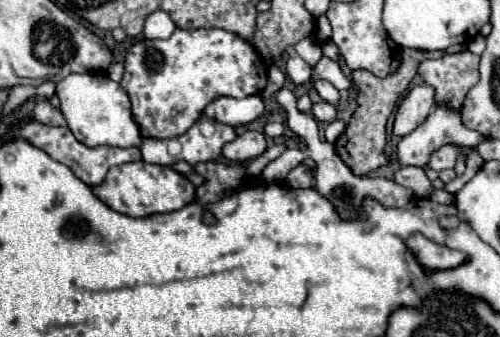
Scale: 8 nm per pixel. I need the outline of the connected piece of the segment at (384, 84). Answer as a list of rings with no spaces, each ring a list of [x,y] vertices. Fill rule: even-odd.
[[[404,49],[400,67],[396,69],[396,73],[392,73],[392,75],[388,75],[384,79],[380,79],[380,77],[376,77],[376,75],[372,75],[368,71],[354,71],[352,81],[360,89],[360,93],[358,93],[360,107],[356,109],[354,117],[350,119],[346,131],[336,141],[336,151],[338,151],[340,159],[352,169],[352,173],[366,175],[372,169],[378,169],[378,167],[390,163],[390,159],[384,153],[384,147],[386,147],[386,121],[388,121],[390,113],[394,111],[400,95],[408,89],[408,85],[412,83],[414,75],[418,73],[418,65],[424,59],[436,59],[440,55],[444,55],[444,53],[442,51],[424,53],[424,51],[416,51],[416,49]]]

